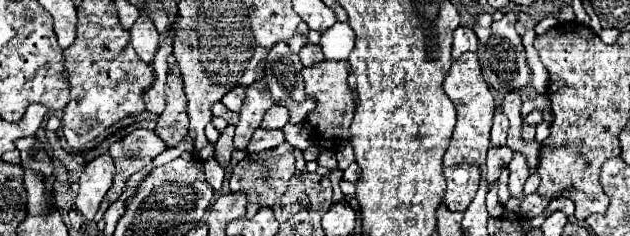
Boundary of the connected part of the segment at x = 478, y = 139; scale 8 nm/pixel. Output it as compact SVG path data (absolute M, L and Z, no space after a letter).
M465 53L459 59L453 61L451 69L447 71L447 77L443 81L445 93L449 95L449 99L455 103L457 107L457 123L453 129L453 137L451 143L445 151L443 163L449 165L481 165L485 163L485 155L489 149L489 131L493 125L493 115L495 115L495 99L493 93L489 91L483 75L481 75L481 67L479 67L479 59L475 53Z

